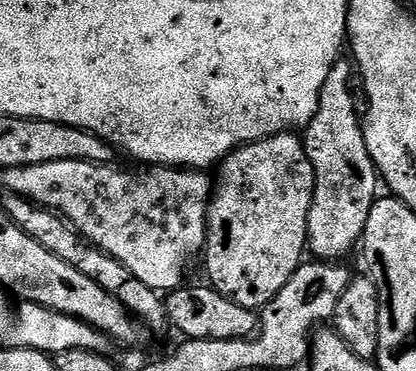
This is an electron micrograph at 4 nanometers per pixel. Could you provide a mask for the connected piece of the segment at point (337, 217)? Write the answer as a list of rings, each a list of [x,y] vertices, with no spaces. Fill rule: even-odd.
[[[339,59],[328,71],[328,79],[324,79],[324,87],[320,87],[320,103],[316,107],[316,115],[312,115],[310,124],[304,129],[304,144],[308,159],[314,164],[314,202],[310,208],[308,219],[308,249],[317,260],[331,263],[341,262],[350,252],[359,248],[362,232],[368,223],[368,215],[379,196],[380,174],[374,167],[374,160],[364,139],[364,125],[360,120],[356,107],[352,107],[352,91],[350,79],[355,76],[356,69],[349,60]]]

